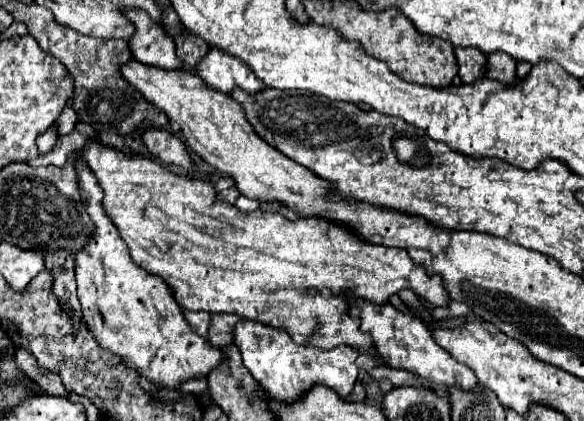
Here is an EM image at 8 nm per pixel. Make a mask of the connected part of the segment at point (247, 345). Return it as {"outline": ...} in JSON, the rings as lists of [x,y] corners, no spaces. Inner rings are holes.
{"outline":[[[240,320],[234,330],[234,344],[238,346],[244,366],[258,380],[258,384],[278,402],[290,404],[300,400],[310,388],[322,384],[332,388],[340,398],[346,398],[358,378],[356,356],[358,352],[348,346],[338,346],[336,350],[320,350],[312,346],[296,344],[286,330],[258,324],[252,320]]]}

